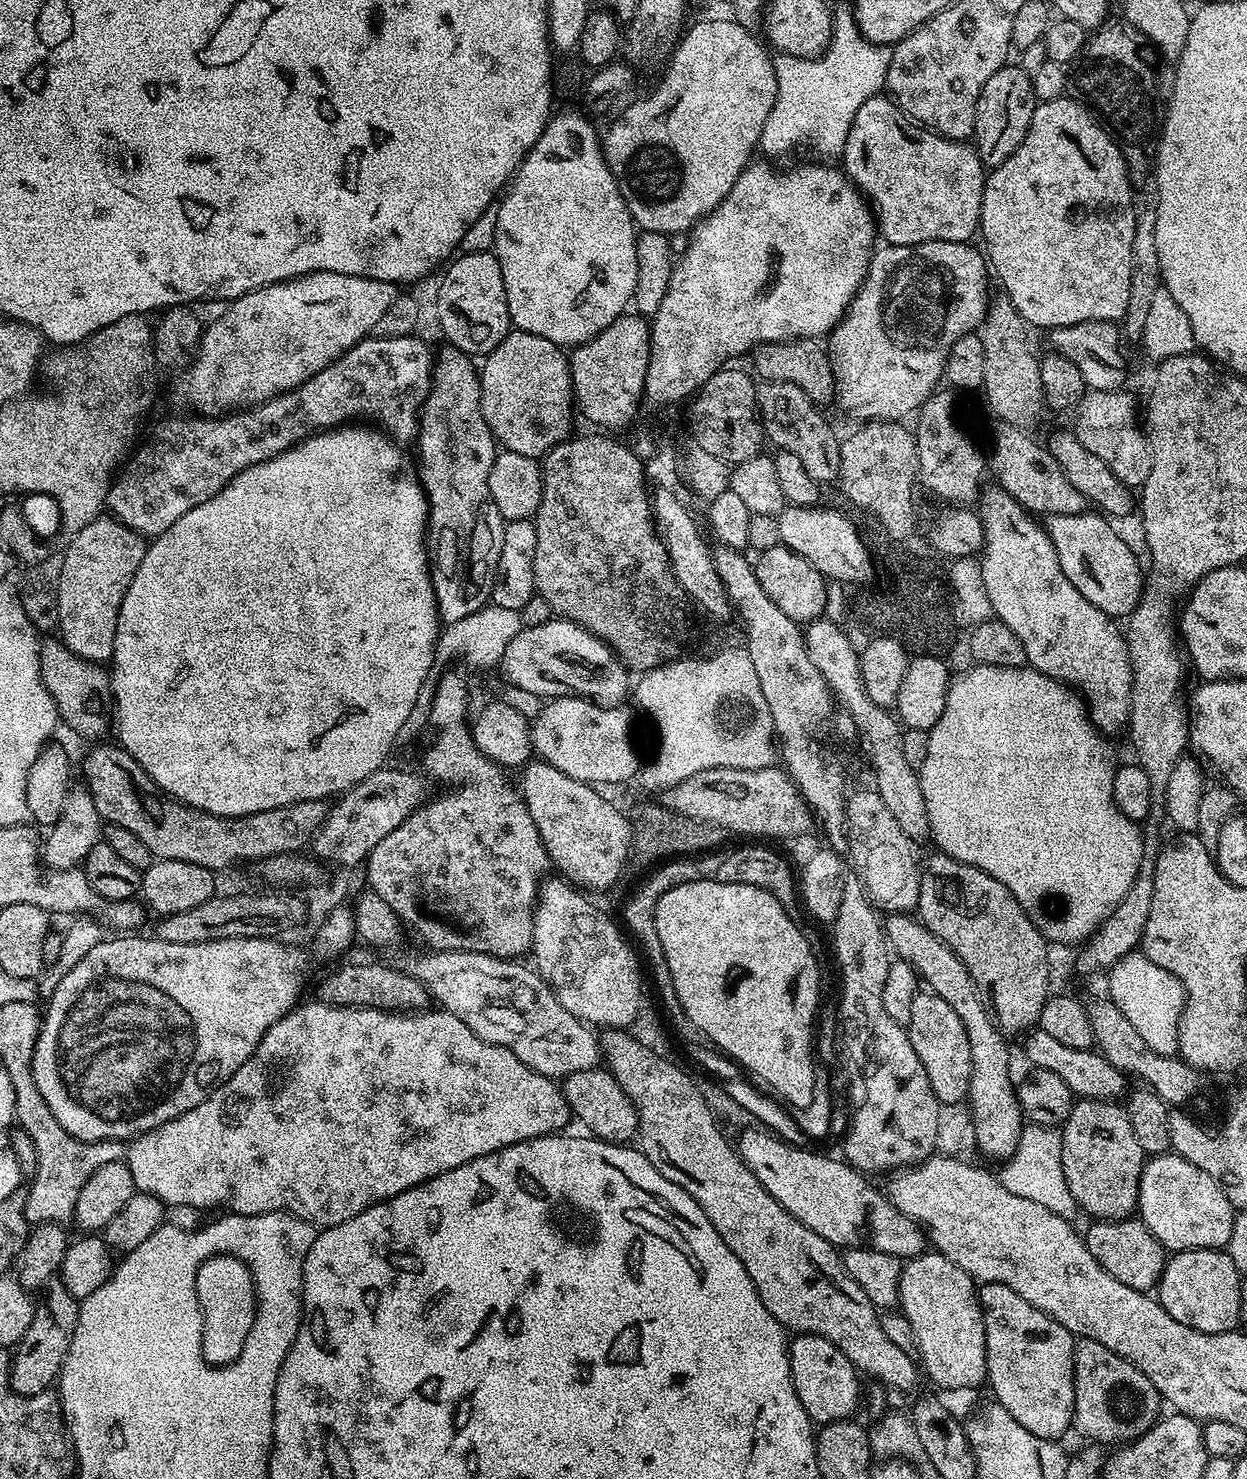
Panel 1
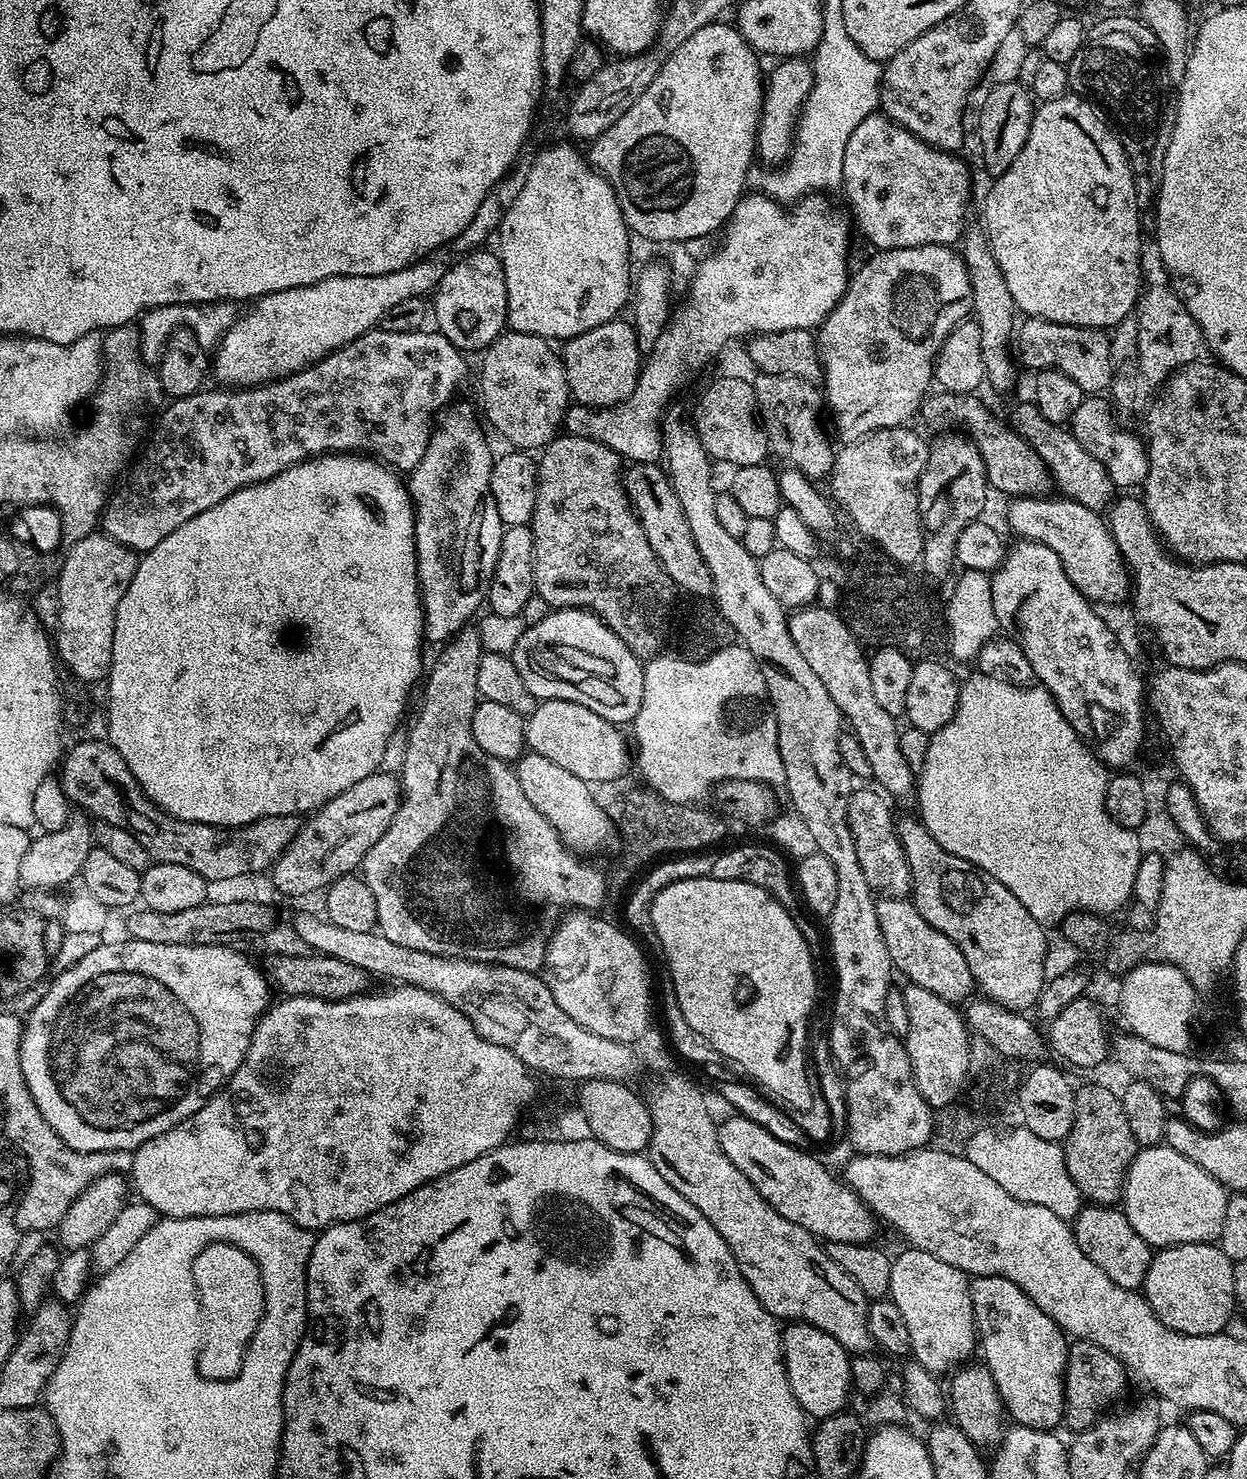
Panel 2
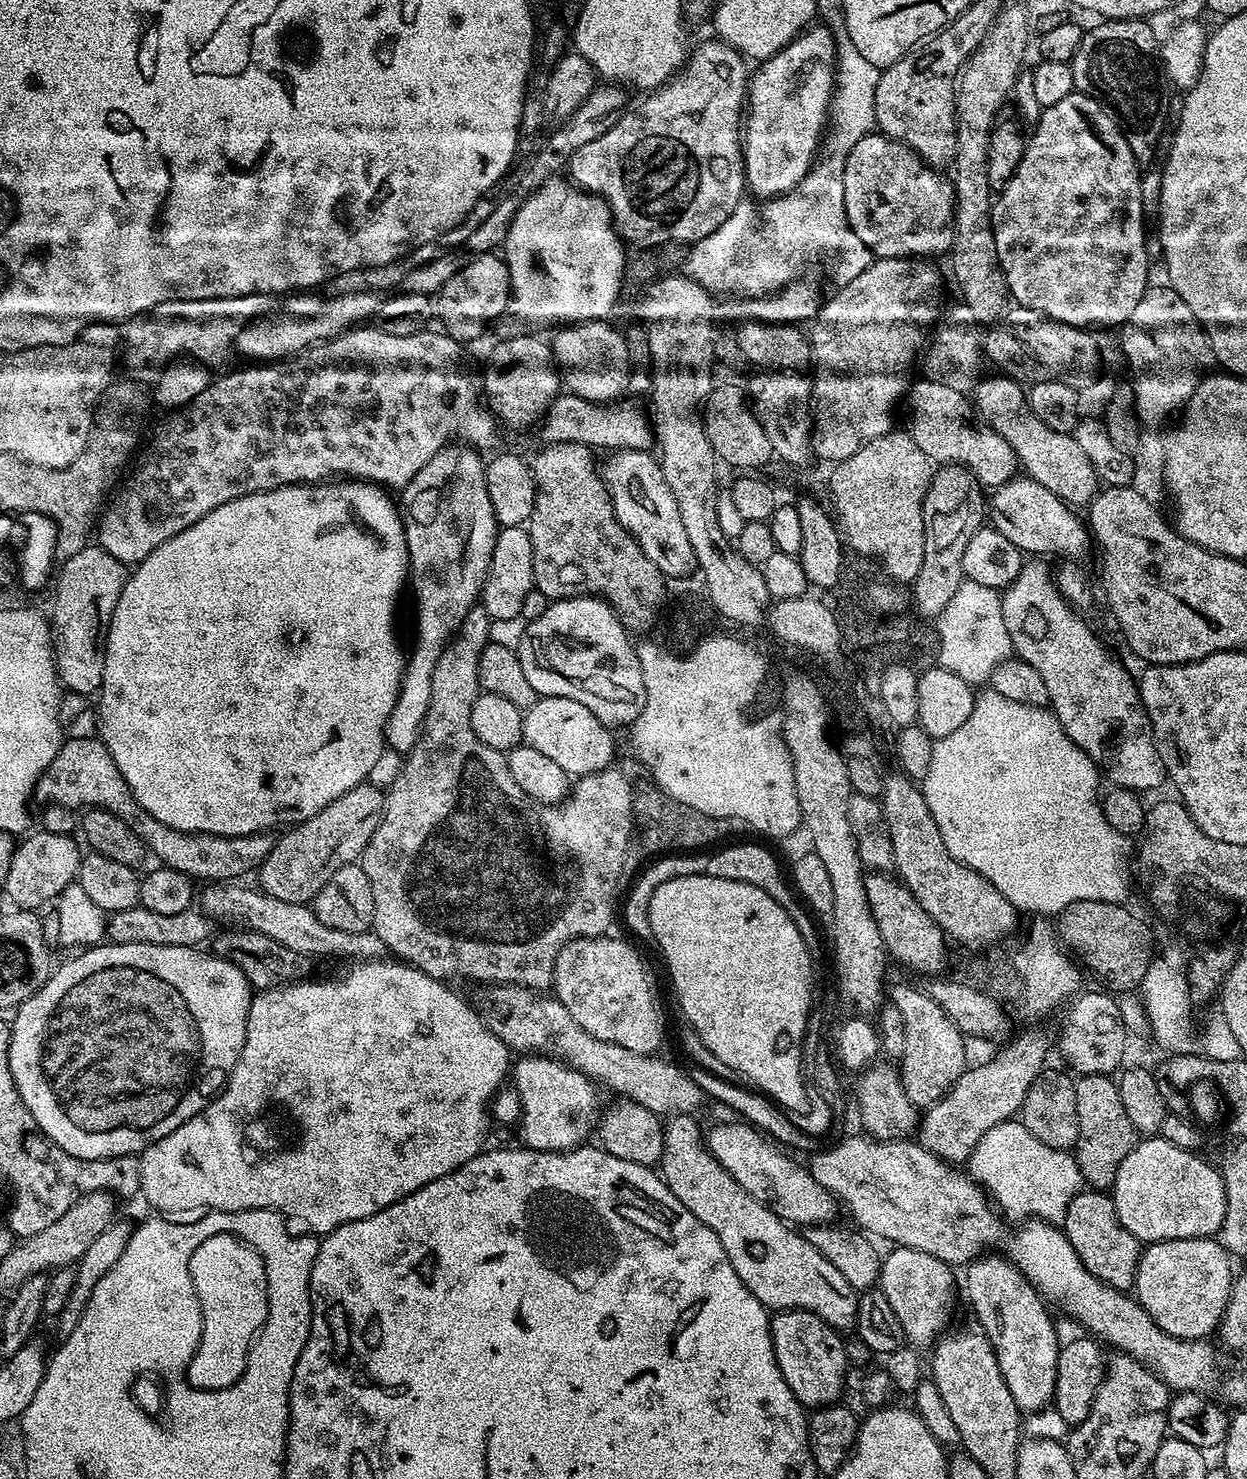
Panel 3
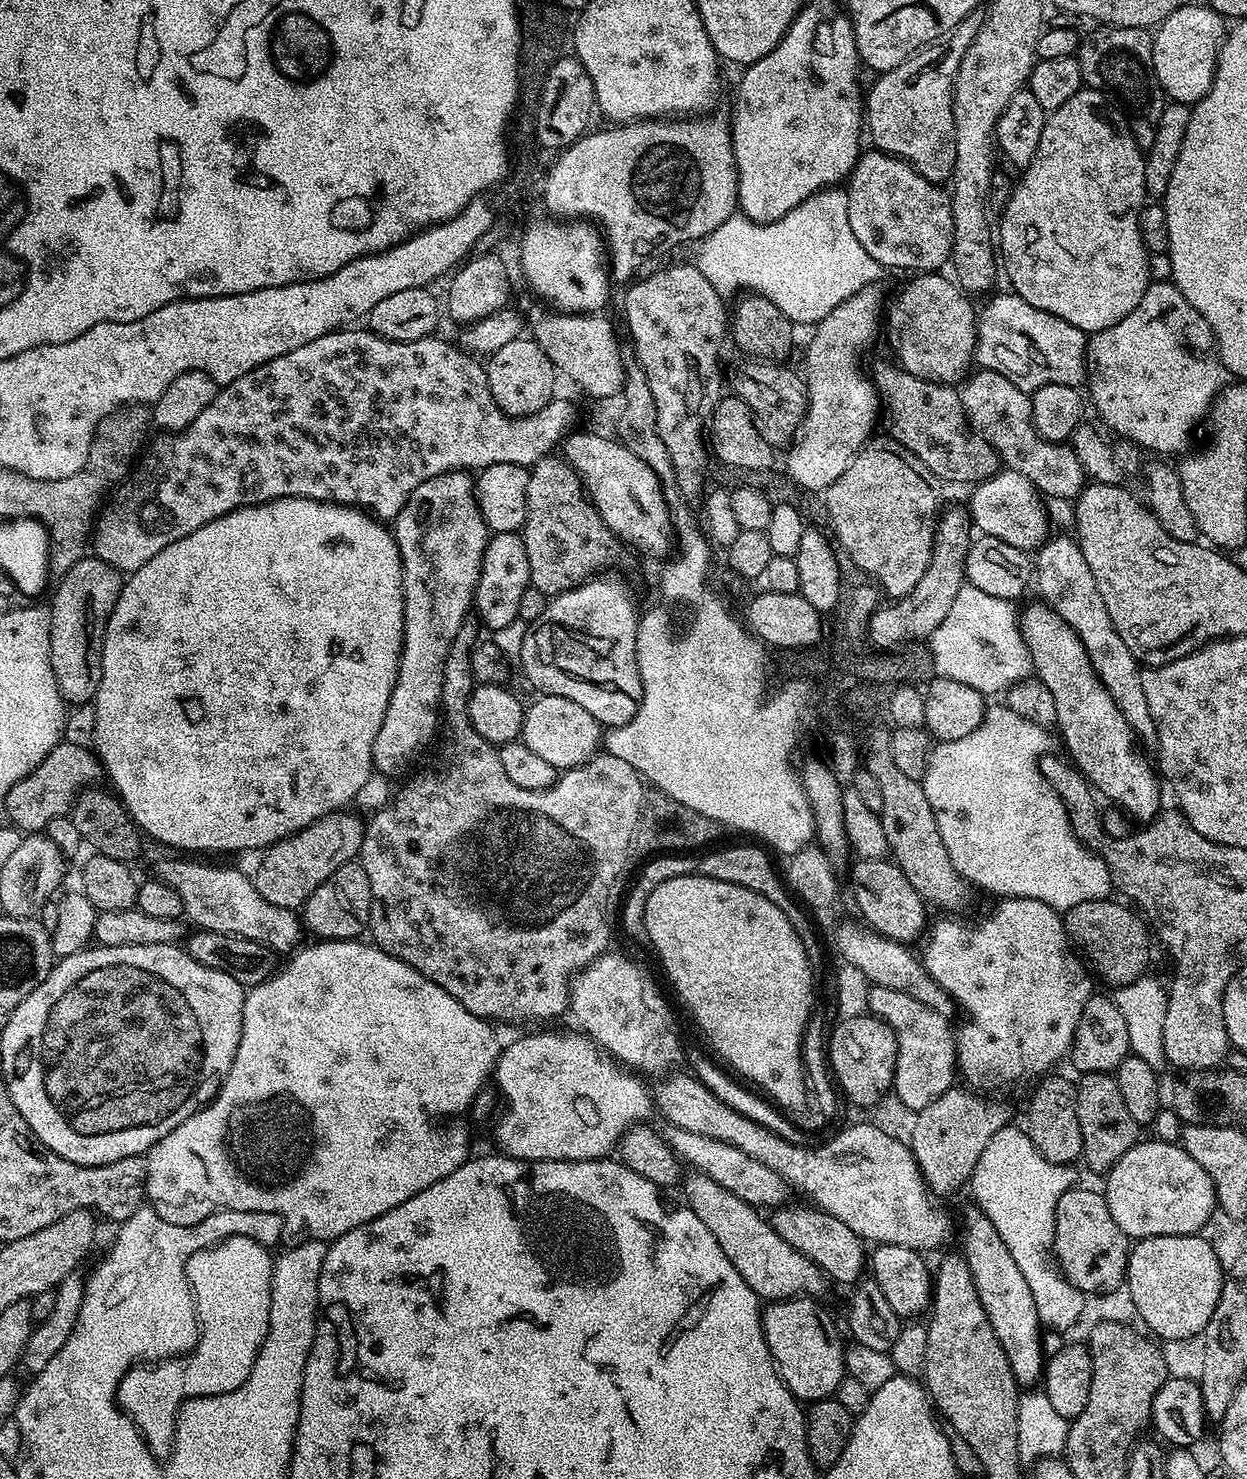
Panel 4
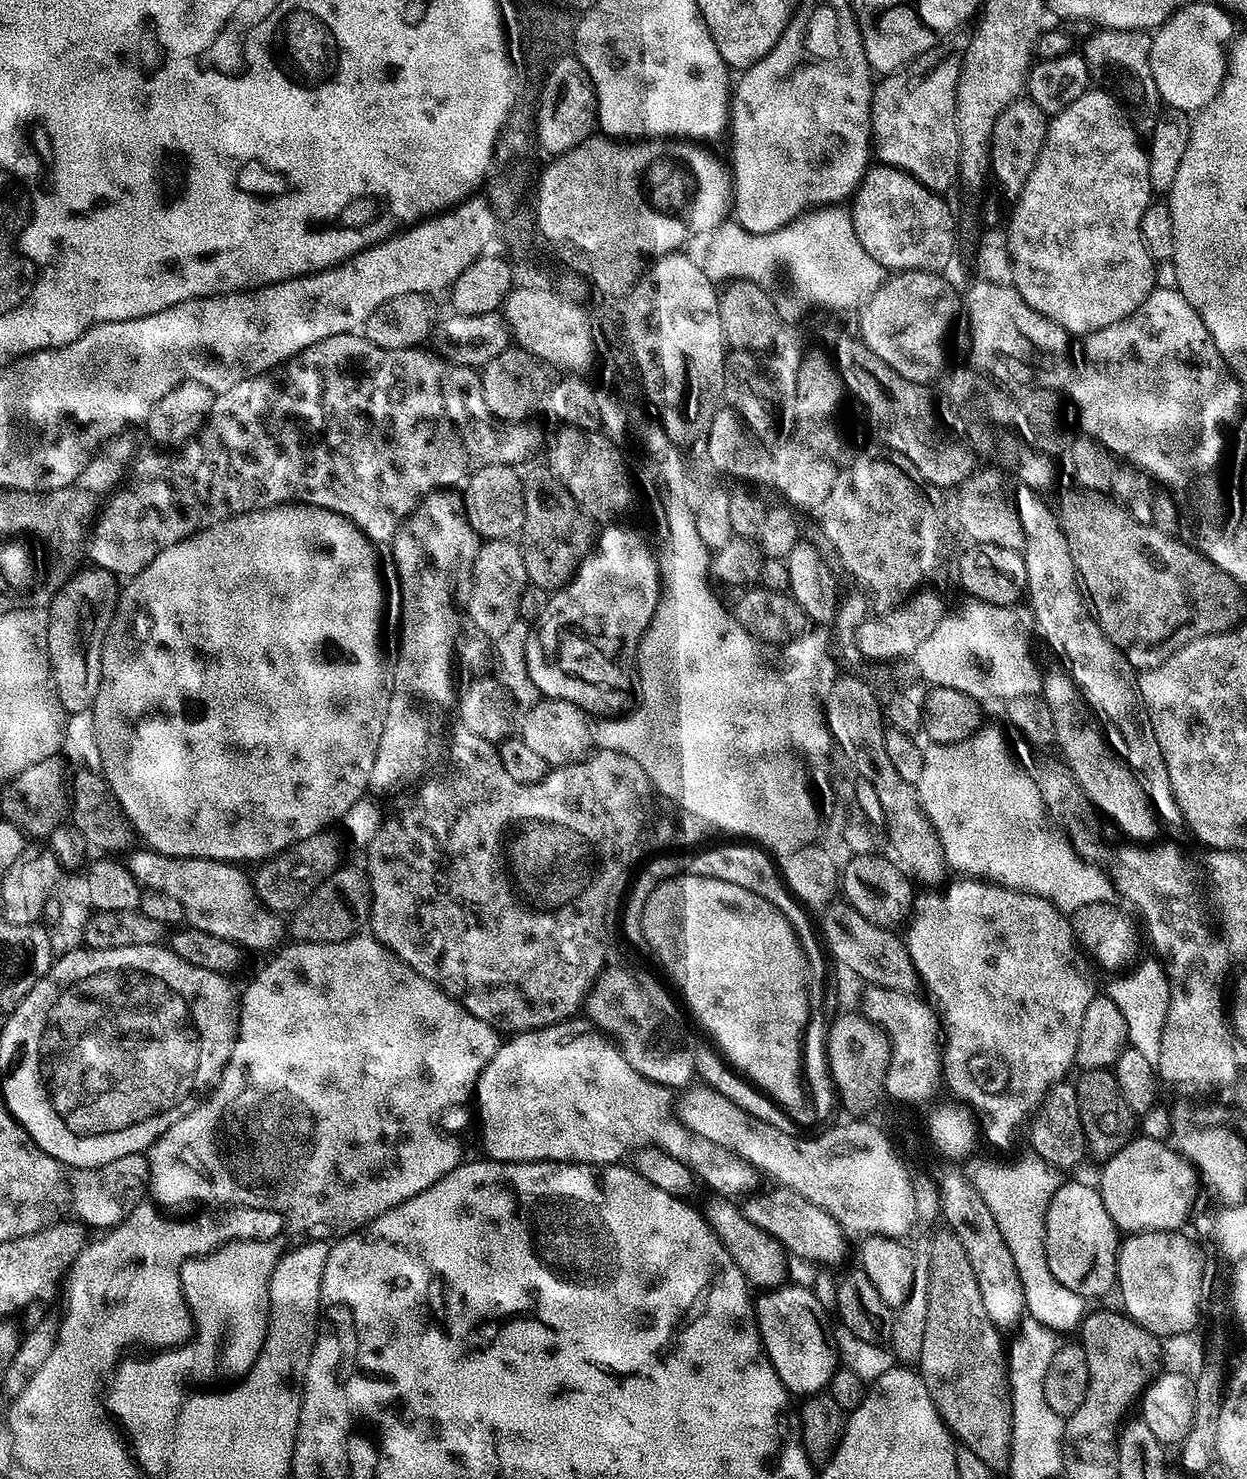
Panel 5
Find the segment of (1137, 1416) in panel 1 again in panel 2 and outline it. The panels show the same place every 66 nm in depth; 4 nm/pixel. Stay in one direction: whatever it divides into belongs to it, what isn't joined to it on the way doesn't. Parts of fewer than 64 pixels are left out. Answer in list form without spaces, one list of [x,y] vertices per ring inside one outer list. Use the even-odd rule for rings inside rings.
[[[1073,1339],[1068,1345],[1064,1371],[1063,1423],[1069,1424],[1073,1433],[1085,1432],[1117,1403],[1115,1400],[1123,1394],[1128,1380],[1128,1369],[1121,1360],[1114,1358],[1114,1354],[1102,1350],[1102,1346],[1094,1346],[1094,1342],[1089,1340]]]

